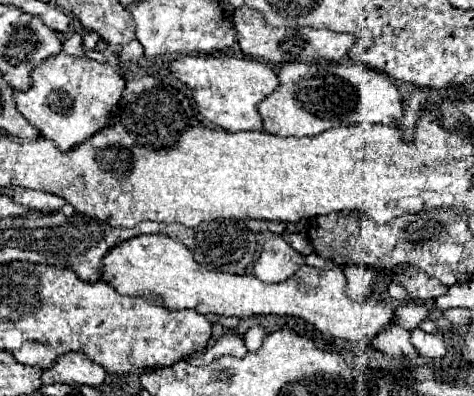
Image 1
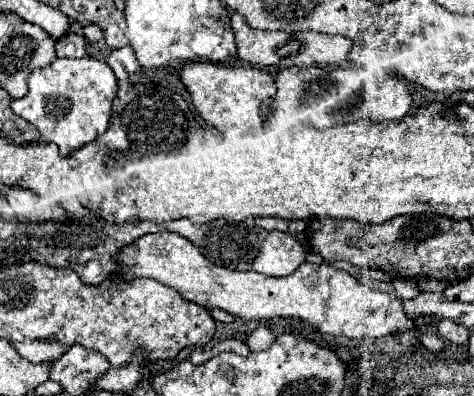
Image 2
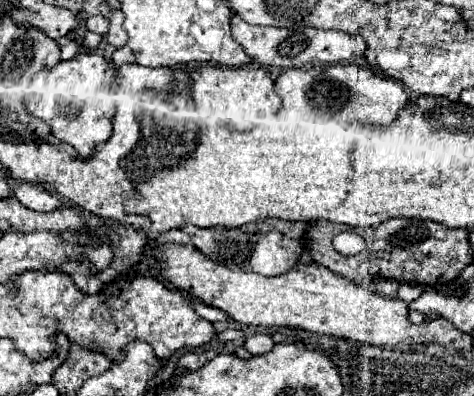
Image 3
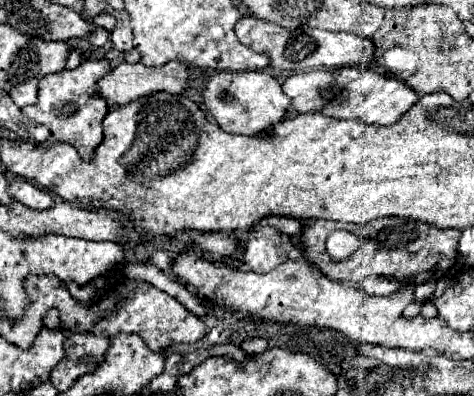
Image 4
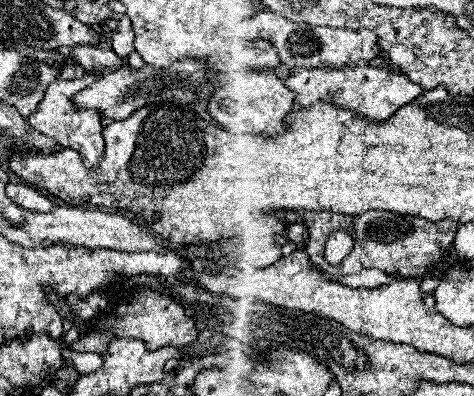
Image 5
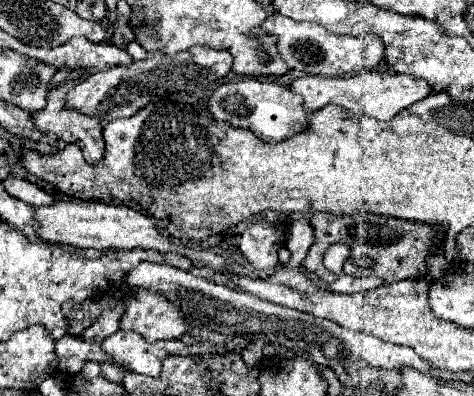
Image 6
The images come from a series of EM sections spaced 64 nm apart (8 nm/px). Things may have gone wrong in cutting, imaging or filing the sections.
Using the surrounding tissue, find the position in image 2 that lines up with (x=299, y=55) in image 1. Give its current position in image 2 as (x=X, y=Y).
(x=294, y=57)

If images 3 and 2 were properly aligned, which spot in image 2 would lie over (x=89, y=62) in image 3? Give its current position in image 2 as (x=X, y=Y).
(x=89, y=65)

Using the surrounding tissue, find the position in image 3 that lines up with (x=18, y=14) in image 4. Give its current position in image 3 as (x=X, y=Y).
(x=13, y=13)

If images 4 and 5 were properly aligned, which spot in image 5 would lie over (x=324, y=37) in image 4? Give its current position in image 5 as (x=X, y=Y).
(x=324, y=32)

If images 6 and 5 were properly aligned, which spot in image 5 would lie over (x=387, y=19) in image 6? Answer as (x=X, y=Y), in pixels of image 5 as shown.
(x=387, y=14)

